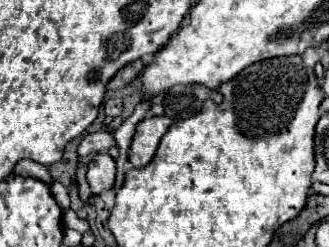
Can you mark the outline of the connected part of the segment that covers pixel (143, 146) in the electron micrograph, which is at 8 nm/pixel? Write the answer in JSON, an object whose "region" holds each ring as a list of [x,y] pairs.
{"region":[[[146,116],[138,122],[128,150],[128,160],[134,168],[144,168],[154,158],[158,142],[166,134],[170,124],[172,120],[166,116]]]}

